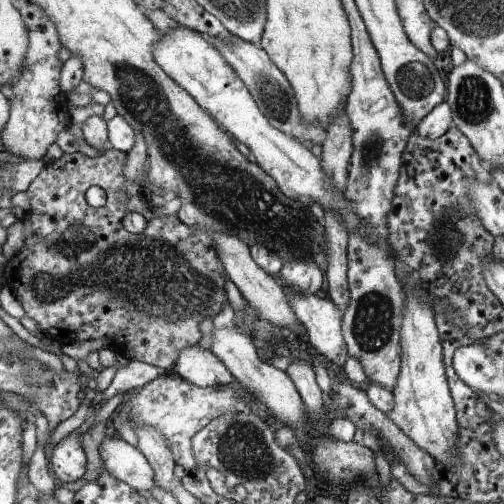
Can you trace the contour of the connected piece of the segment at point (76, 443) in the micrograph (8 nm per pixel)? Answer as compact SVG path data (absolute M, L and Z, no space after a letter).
M68 434L53 451L51 472L59 484L77 481L86 473L87 458L82 448L82 437Z

